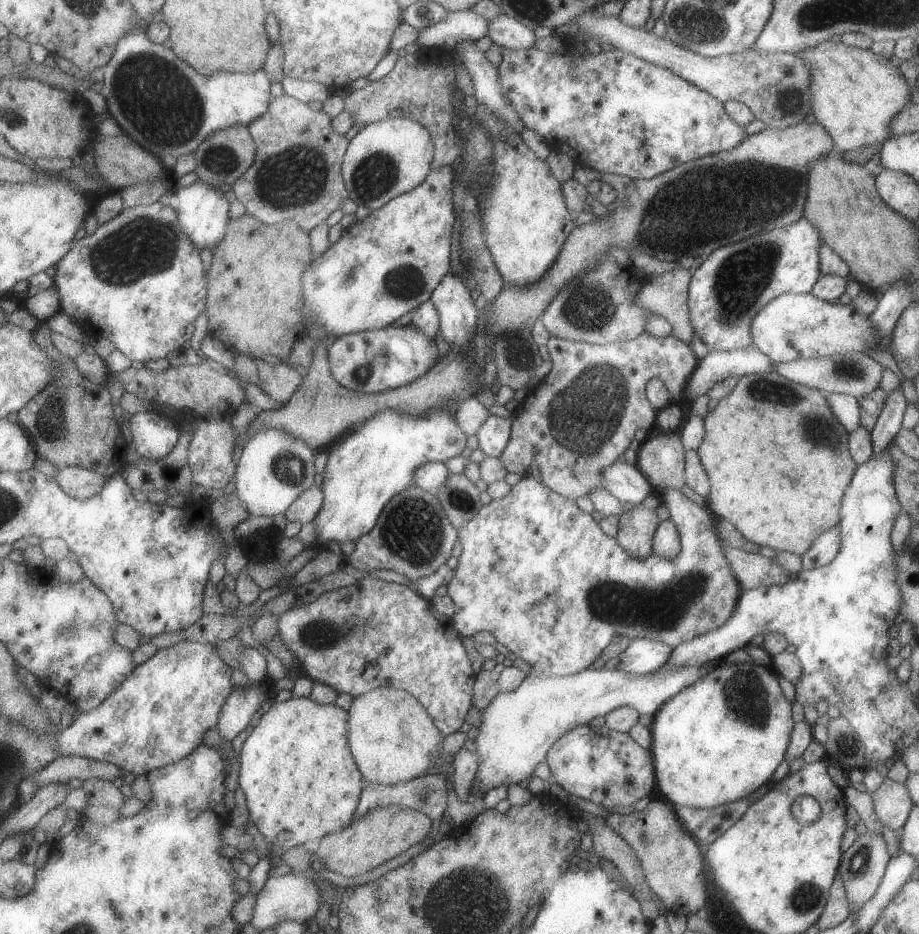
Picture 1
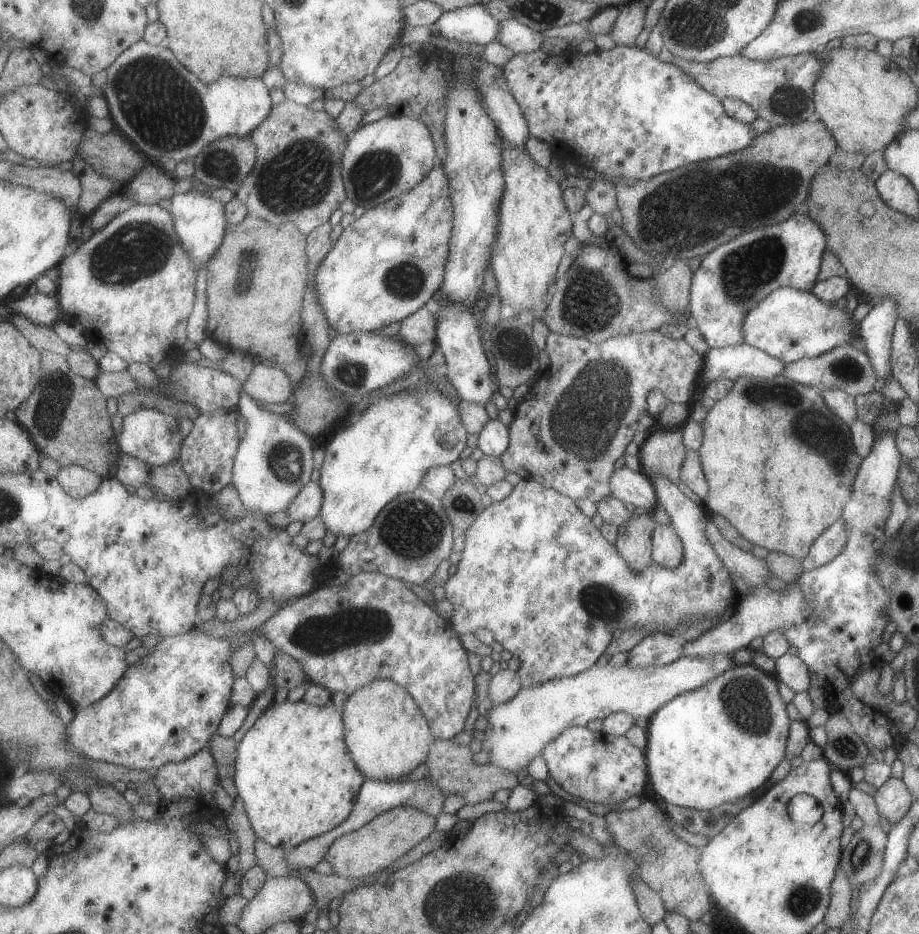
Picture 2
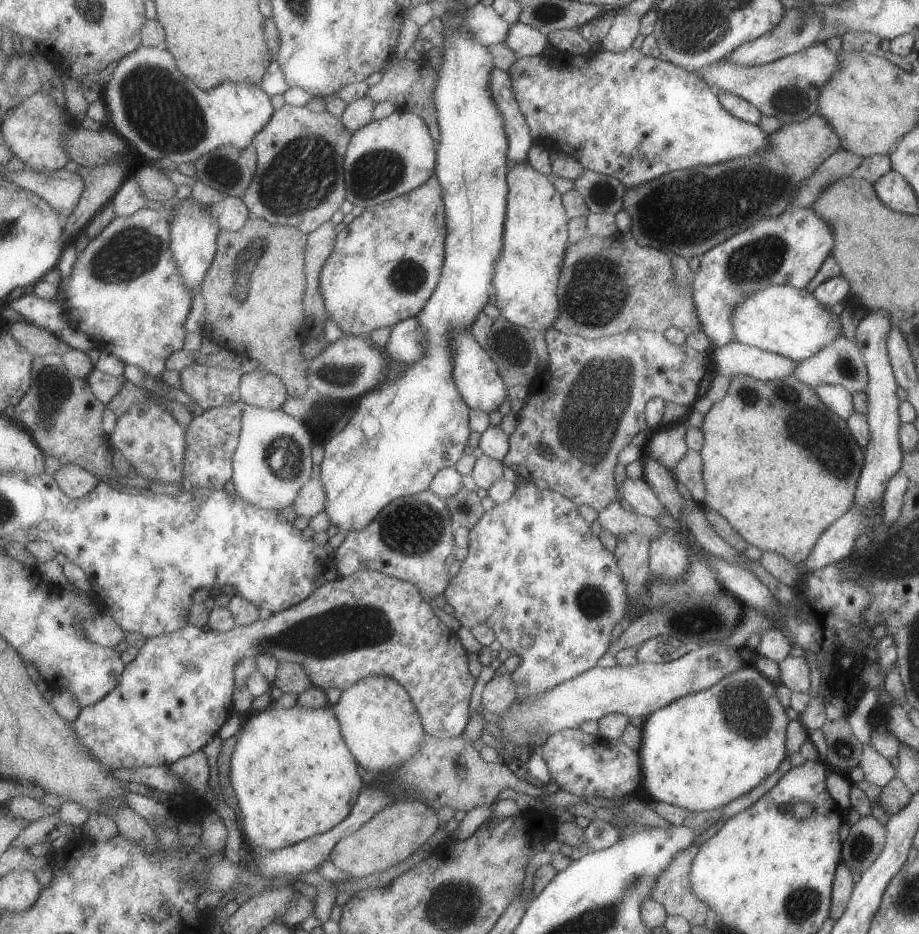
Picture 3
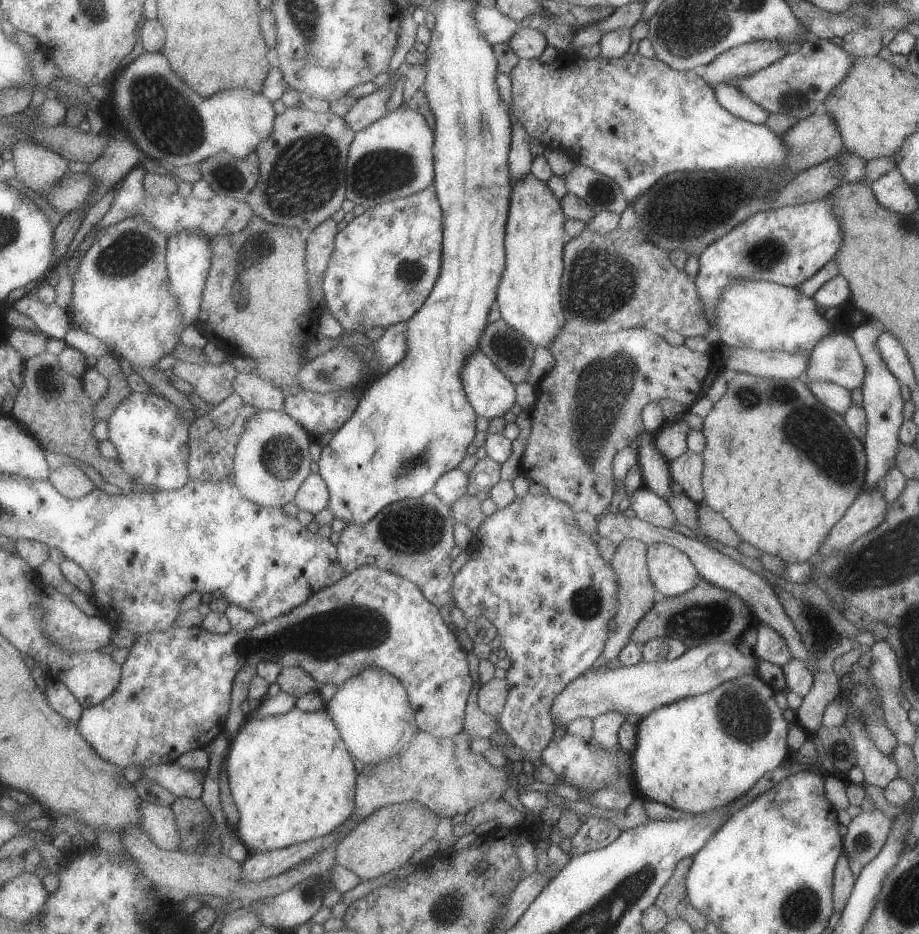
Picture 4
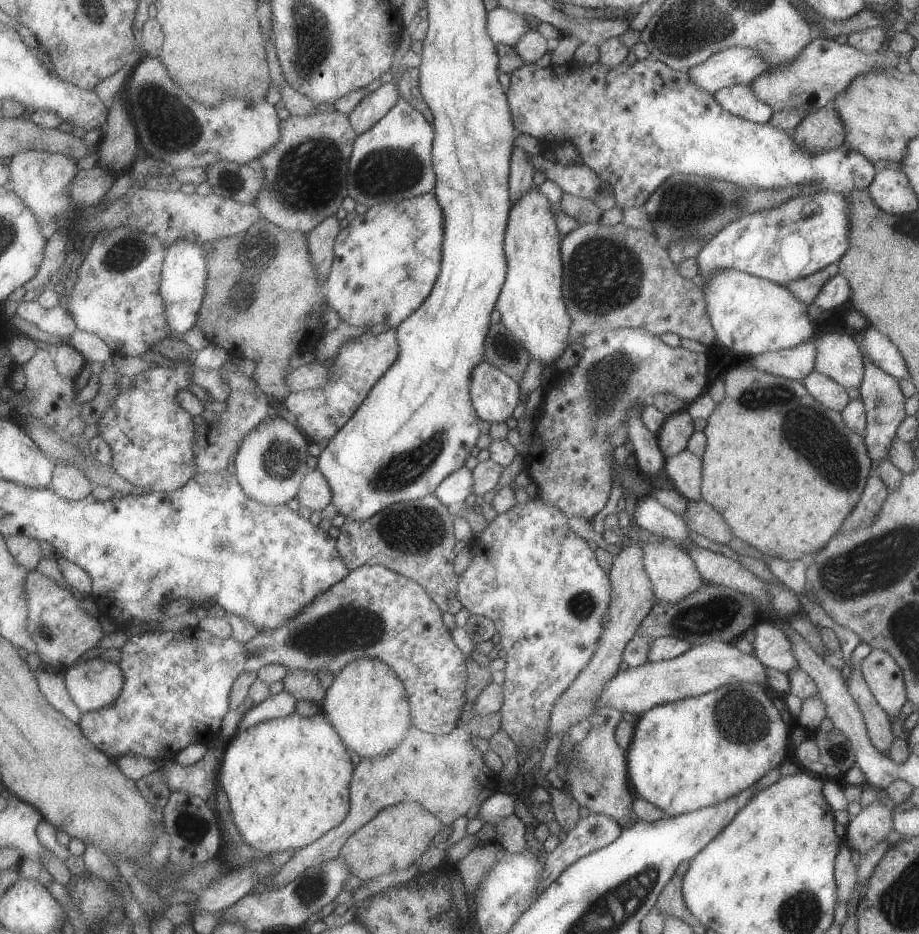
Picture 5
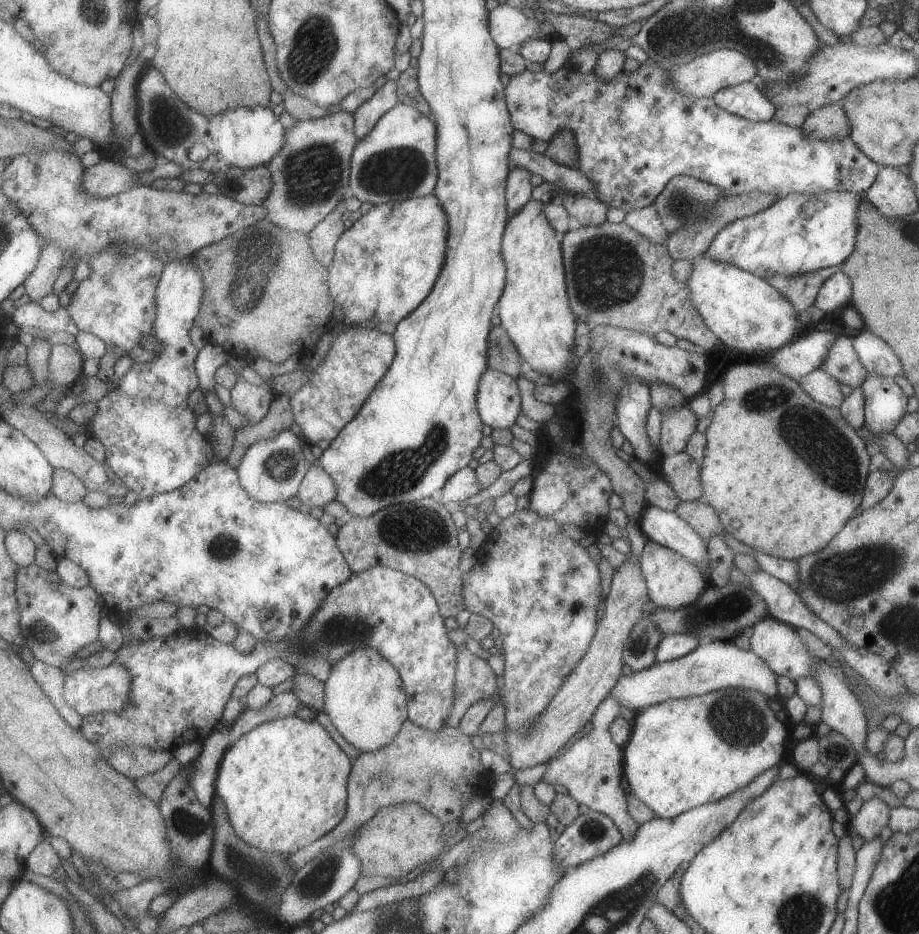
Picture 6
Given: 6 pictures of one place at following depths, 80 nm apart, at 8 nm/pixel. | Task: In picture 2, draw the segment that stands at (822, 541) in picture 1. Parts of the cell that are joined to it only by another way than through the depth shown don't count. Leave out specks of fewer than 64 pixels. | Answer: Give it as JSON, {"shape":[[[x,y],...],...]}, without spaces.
{"shape":[[[839,518],[821,531],[821,534],[811,543],[805,558],[800,560],[804,570],[820,567],[833,560],[833,557],[842,551],[845,539],[844,521]]]}

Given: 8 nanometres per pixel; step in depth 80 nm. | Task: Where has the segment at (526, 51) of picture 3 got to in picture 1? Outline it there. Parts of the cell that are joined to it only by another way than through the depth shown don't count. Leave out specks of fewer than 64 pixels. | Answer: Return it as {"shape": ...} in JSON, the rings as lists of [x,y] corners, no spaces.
{"shape":[[[504,13],[489,22],[489,37],[494,44],[511,50],[529,50],[537,42],[534,30]]]}

